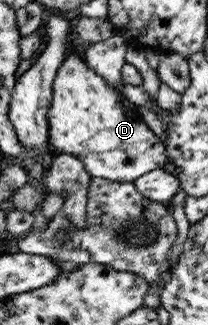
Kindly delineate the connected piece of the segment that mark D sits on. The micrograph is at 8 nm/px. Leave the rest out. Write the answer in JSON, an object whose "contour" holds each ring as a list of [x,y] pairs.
{"contour":[[[69,54],[66,58],[64,58],[64,63],[62,66],[60,66],[59,73],[56,74],[55,83],[53,85],[53,99],[51,100],[51,109],[50,113],[47,115],[47,118],[50,120],[51,147],[53,153],[57,155],[60,153],[75,155],[76,158],[83,160],[87,171],[94,178],[109,179],[113,182],[120,183],[133,182],[135,179],[138,179],[140,176],[147,174],[149,171],[158,170],[164,167],[165,164],[169,162],[166,145],[163,143],[163,140],[160,139],[160,136],[147,126],[147,122],[139,113],[139,108],[124,108],[123,103],[120,104],[118,93],[116,93],[115,89],[111,87],[111,84],[108,83],[108,81],[104,79],[104,77],[101,76],[98,72],[92,69],[86,60],[80,58],[80,56],[76,54]]]}

